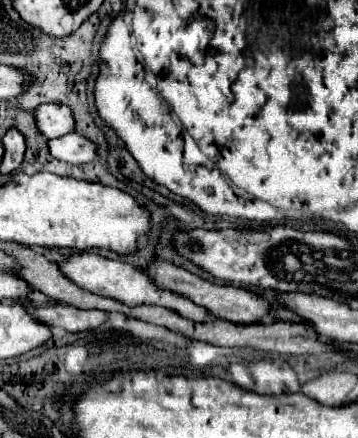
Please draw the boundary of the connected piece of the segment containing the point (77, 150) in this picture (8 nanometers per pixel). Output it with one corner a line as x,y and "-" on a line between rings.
69,132
61,138
49,140
49,154
61,162
69,162
69,164
85,164
95,160
95,144
89,142
85,136
77,134
77,132

